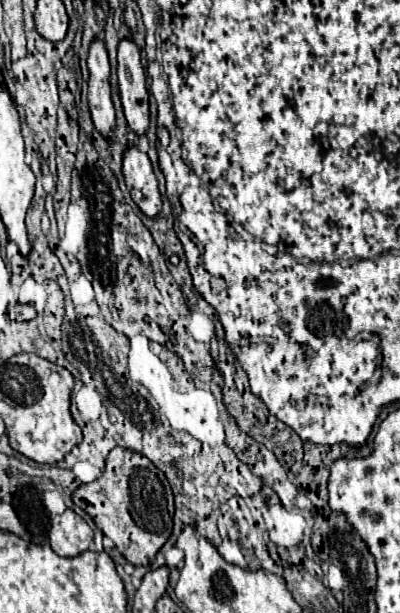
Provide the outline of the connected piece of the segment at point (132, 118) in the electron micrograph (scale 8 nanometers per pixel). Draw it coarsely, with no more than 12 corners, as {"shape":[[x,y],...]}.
{"shape":[[118,43],[118,87],[128,125],[144,135],[150,119],[140,49]]}

